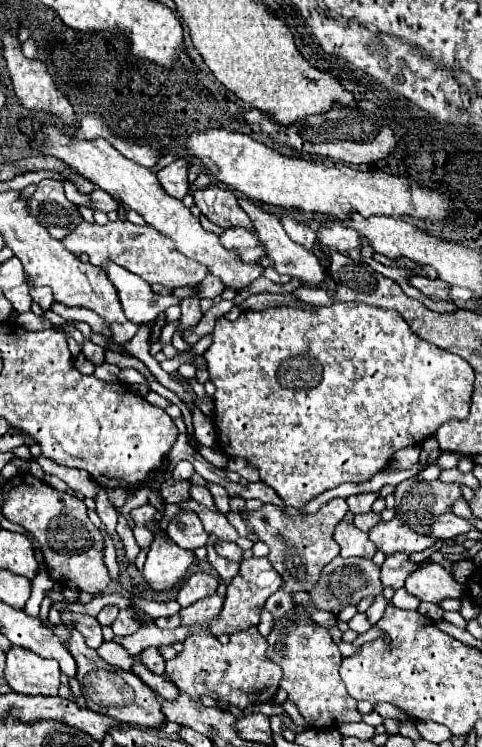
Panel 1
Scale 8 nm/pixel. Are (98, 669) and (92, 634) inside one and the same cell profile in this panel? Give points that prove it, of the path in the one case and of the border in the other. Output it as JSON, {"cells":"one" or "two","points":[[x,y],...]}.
{"cells":"two","points":[[63,620],[71,620],[73,623],[75,623],[75,627],[82,633],[82,636],[84,636],[86,644],[90,648],[96,649]]}

